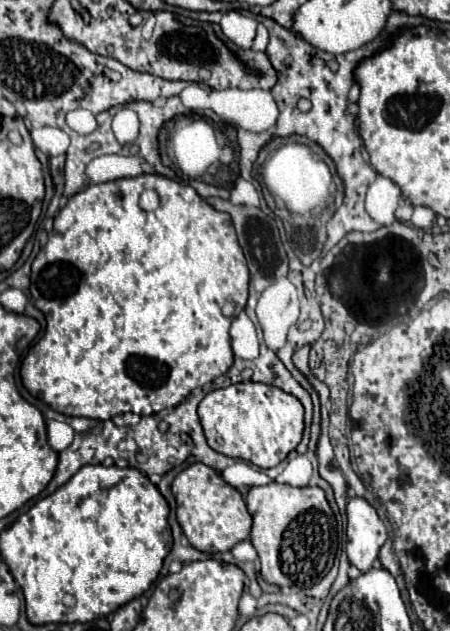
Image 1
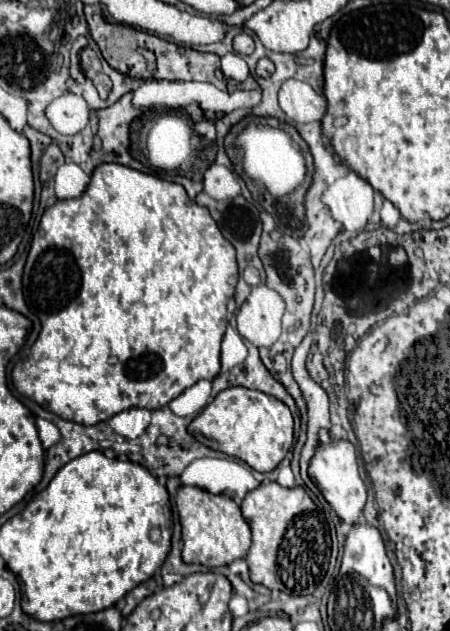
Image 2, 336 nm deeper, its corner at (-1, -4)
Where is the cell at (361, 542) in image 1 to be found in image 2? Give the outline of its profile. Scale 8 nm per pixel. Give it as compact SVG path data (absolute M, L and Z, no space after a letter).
M330 439L328 443L318 443L308 469L310 479L316 483L324 499L334 507L338 517L348 525L358 521L358 515L366 503L366 485L360 477L358 463L356 463L356 447L346 439Z

